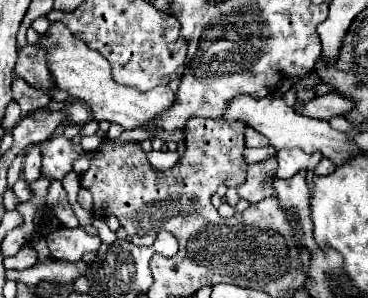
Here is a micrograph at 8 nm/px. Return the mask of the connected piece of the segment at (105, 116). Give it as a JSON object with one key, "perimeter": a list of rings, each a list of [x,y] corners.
{"perimeter":[[[53,23],[47,33],[39,41],[41,47],[47,47],[47,57],[49,57],[49,71],[57,83],[57,87],[67,89],[73,99],[83,101],[91,107],[91,113],[97,121],[109,121],[117,123],[123,129],[149,129],[157,139],[161,141],[175,141],[183,143],[185,141],[185,129],[161,129],[155,125],[155,119],[165,113],[173,103],[175,103],[175,91],[169,89],[169,85],[159,85],[151,91],[135,91],[133,87],[125,87],[117,83],[111,75],[111,65],[107,59],[99,53],[89,49],[79,37],[75,37],[63,23]]]}

